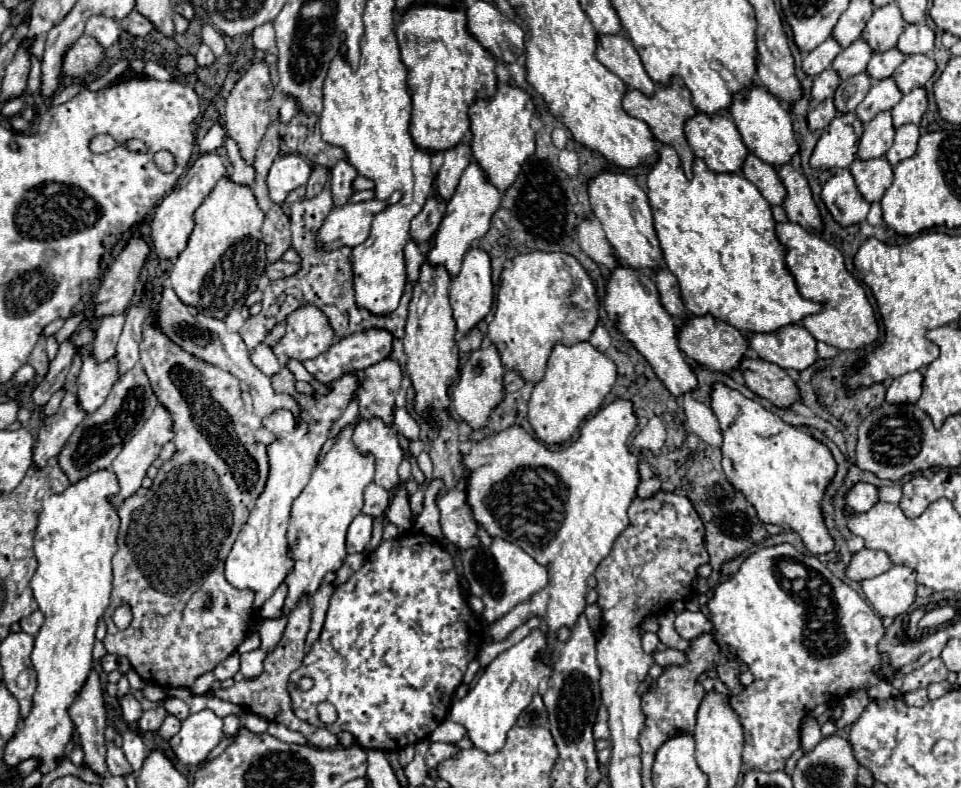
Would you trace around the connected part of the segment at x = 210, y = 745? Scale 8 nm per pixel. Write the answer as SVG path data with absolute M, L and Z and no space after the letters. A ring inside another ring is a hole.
M201 710L183 720L181 730L169 740L173 756L179 764L197 766L221 742L223 720L211 710Z

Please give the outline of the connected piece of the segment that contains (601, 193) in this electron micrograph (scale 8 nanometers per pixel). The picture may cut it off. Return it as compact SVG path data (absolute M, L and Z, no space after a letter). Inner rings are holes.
M599 172L593 180L589 180L587 192L591 200L591 210L601 222L617 258L633 268L657 268L663 256L653 228L653 216L647 194L637 184L637 180L627 172Z

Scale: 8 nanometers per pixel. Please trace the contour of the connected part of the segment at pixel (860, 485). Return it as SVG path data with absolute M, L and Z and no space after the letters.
M857 482L845 496L847 504L855 510L855 512L867 512L877 500L877 488L871 486L871 484L865 484L865 482Z

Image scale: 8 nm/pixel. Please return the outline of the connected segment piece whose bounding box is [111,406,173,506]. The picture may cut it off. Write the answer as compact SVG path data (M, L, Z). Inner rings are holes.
M157 406L151 414L151 418L145 422L145 426L123 446L121 454L113 460L111 464L111 472L115 472L117 480L119 480L119 492L115 496L111 496L111 504L113 506L121 506L131 494L135 494L141 488L141 480L147 474L147 468L153 464L155 458L159 458L159 450L163 444L167 444L173 438L171 432L171 418L167 414L167 410L163 406Z

